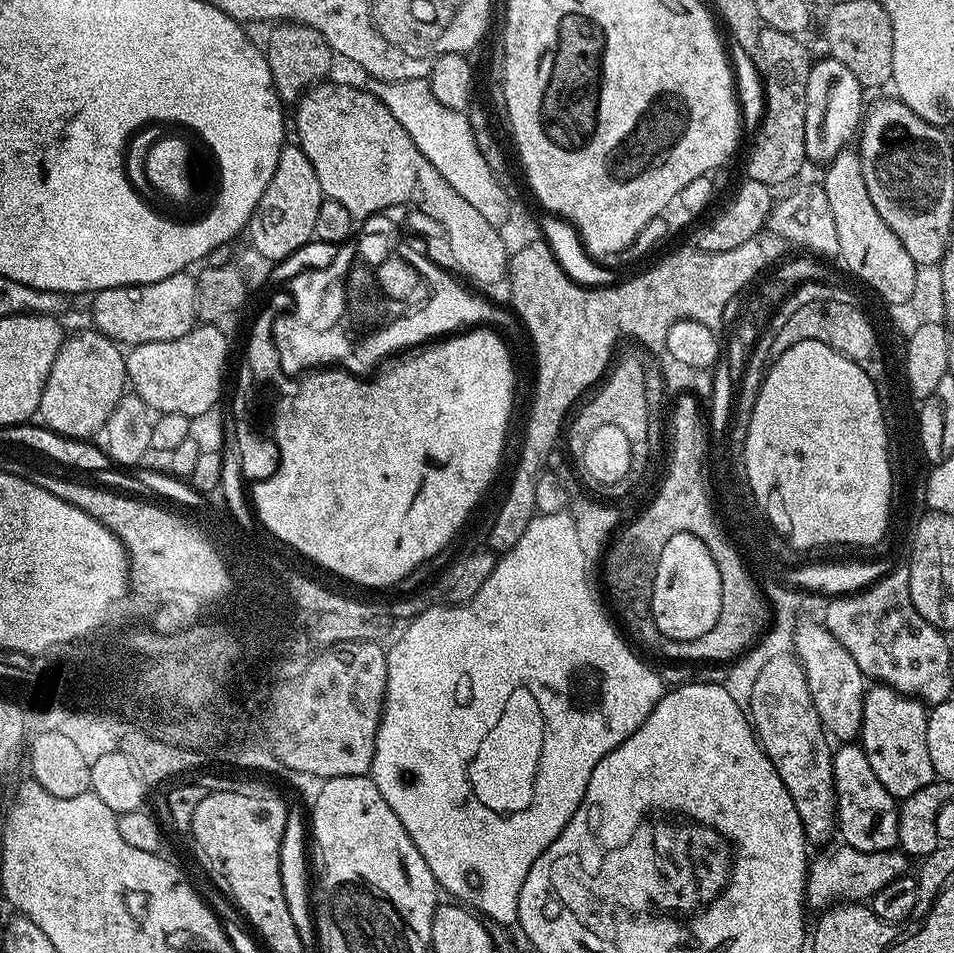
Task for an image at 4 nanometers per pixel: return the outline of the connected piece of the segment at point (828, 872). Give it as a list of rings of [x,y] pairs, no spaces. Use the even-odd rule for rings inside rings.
[[[843,842],[837,843],[837,845],[837,848],[832,848],[833,846],[825,847],[823,850],[817,851],[820,852],[817,856],[815,853],[811,857],[808,865],[808,885],[804,891],[804,899],[809,909],[827,910],[841,902],[871,901],[872,896],[878,890],[882,890],[882,886],[889,885],[896,878],[909,875],[909,857],[905,856],[899,850],[893,850],[891,852],[863,852],[862,850],[854,850],[849,844]]]

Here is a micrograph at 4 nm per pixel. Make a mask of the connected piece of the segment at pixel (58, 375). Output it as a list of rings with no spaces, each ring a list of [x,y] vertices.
[[[87,331],[76,332],[73,336],[71,333],[65,339],[54,358],[54,366],[50,366],[50,378],[46,378],[46,386],[40,399],[40,411],[45,418],[44,427],[58,435],[76,440],[88,440],[103,429],[106,418],[110,418],[114,406],[118,406],[118,402],[126,395],[128,379],[128,365],[121,345],[106,338],[101,332]]]

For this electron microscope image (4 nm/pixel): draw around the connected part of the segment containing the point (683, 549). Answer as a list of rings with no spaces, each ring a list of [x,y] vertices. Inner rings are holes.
[[[674,534],[661,550],[651,592],[651,615],[661,637],[672,640],[702,638],[702,634],[710,634],[710,630],[714,630],[714,622],[718,622],[718,614],[721,610],[722,578],[718,578],[718,566],[710,550],[706,550],[706,543],[692,534]]]

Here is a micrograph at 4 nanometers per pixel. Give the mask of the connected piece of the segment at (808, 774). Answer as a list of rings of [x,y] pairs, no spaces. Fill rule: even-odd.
[[[769,655],[764,660],[765,664],[757,670],[752,689],[748,692],[746,711],[752,727],[756,729],[756,739],[763,746],[770,762],[774,762],[774,770],[778,770],[778,778],[782,778],[786,790],[790,790],[790,798],[794,798],[798,818],[802,818],[804,837],[808,839],[809,845],[824,846],[838,832],[832,769],[834,748],[828,745],[830,736],[815,710],[803,667],[795,655],[780,655]]]

